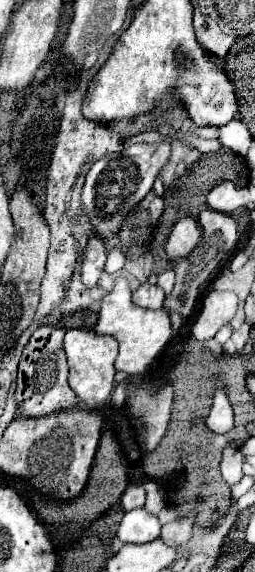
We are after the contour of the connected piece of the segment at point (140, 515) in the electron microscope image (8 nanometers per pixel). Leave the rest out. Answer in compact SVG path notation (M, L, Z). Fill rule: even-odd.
M144 507L132 509L124 515L118 527L118 539L122 543L150 543L160 537L160 521L158 515L148 513Z

